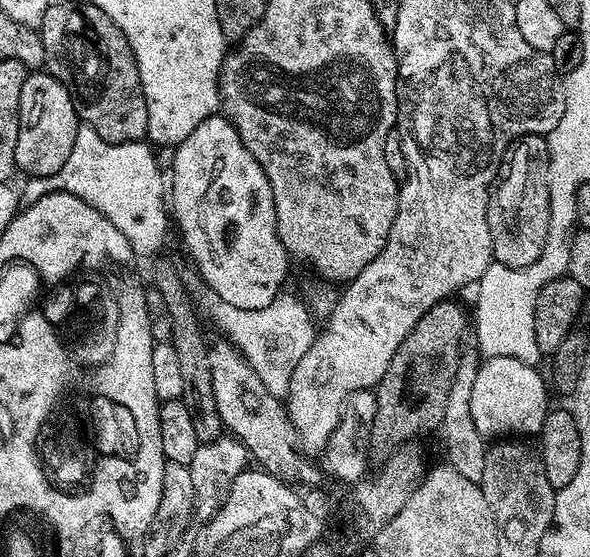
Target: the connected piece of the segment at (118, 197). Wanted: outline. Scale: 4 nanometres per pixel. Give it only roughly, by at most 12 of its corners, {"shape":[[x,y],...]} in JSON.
{"shape":[[80,125],[53,176],[20,201],[75,194],[160,253],[170,227],[163,177],[144,141],[108,143]]}

